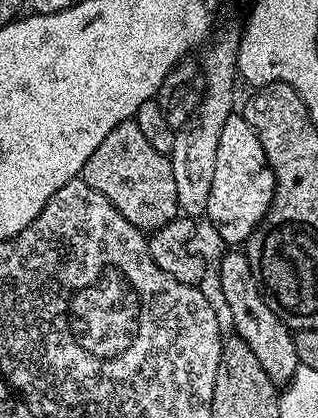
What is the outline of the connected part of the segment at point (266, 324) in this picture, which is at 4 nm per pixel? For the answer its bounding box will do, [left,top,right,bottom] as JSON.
[219,249,300,384]

